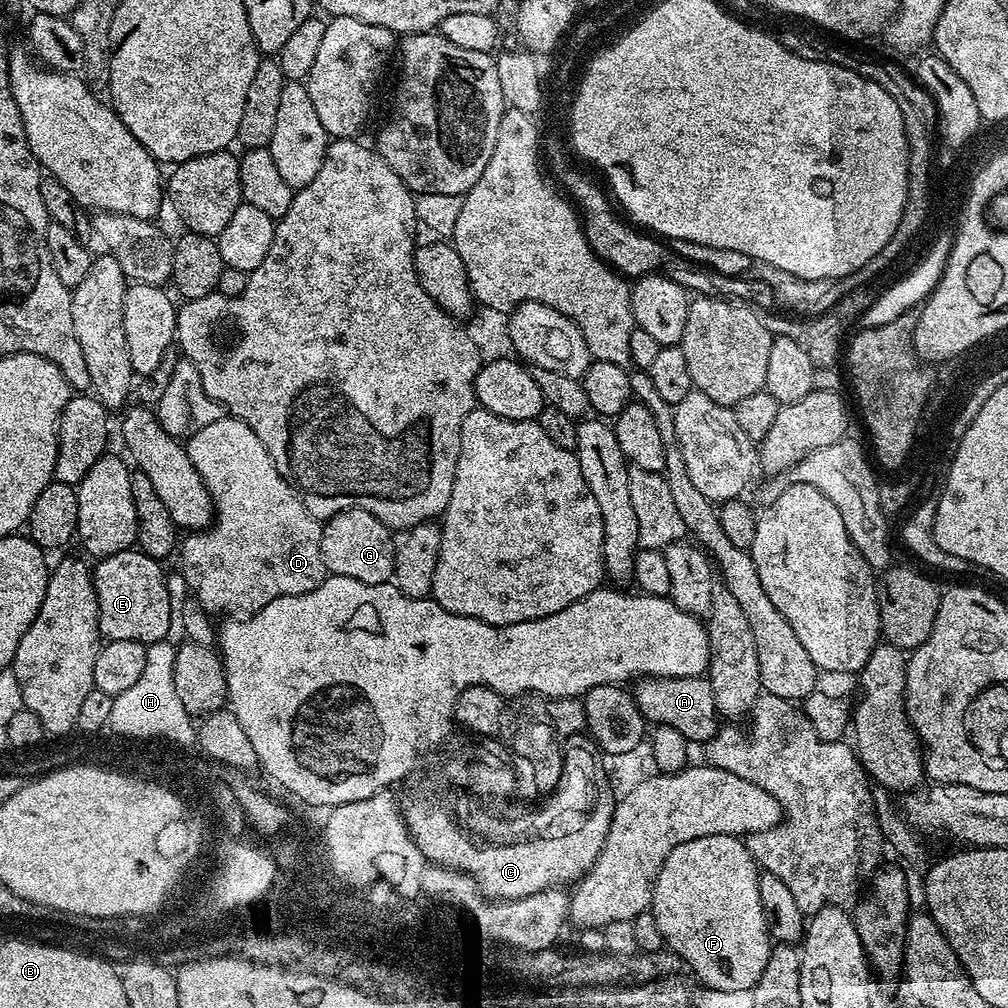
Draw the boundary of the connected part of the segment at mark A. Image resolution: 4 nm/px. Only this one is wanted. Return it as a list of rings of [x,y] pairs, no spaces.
[[[647,676],[635,681],[636,688],[631,689],[638,710],[645,721],[653,725],[674,726],[689,742],[707,742],[718,731],[718,713],[711,682],[703,676]]]

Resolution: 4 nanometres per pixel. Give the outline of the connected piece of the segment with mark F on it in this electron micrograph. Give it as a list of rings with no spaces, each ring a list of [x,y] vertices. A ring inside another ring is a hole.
[[[707,836],[706,838],[698,838],[691,840],[685,844],[679,844],[669,856],[664,860],[662,870],[656,875],[656,887],[652,889],[652,906],[650,911],[656,916],[658,928],[663,936],[663,943],[669,949],[676,952],[681,957],[683,963],[688,968],[692,967],[691,975],[697,981],[701,980],[705,984],[705,989],[714,992],[729,992],[730,990],[751,990],[758,983],[762,976],[764,968],[766,968],[767,960],[771,956],[774,944],[768,934],[766,926],[766,918],[762,910],[762,902],[758,898],[758,865],[753,860],[752,855],[748,853],[748,845],[743,839],[735,836]]]

